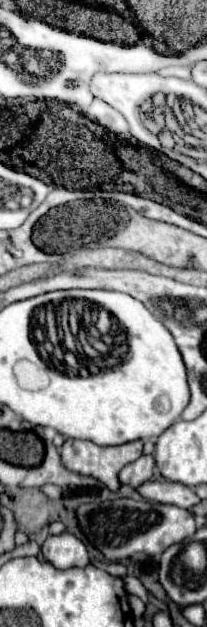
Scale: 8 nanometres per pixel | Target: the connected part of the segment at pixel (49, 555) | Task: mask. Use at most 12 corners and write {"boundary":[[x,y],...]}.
{"boundary":[[69,531],[41,551],[57,569],[89,565],[85,543]]}

